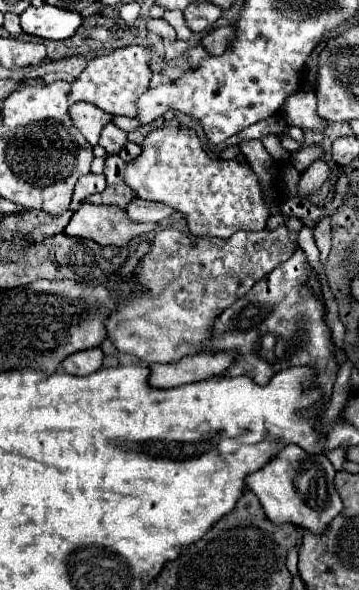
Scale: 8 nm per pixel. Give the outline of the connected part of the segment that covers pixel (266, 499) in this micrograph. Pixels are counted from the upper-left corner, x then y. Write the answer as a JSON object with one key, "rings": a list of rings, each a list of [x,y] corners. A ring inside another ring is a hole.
{"rings":[[[284,446],[276,458],[272,458],[264,468],[248,474],[246,484],[252,490],[264,512],[274,524],[294,524],[312,534],[324,534],[328,524],[342,512],[342,500],[334,488],[336,470],[330,460],[322,454],[308,454],[300,446]]]}

